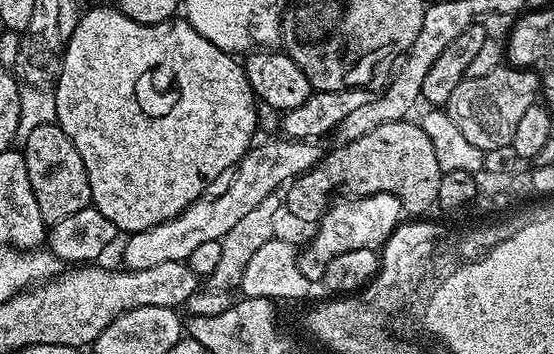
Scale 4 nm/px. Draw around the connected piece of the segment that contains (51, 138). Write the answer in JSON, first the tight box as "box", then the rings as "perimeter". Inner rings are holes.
{"box":[22,123,91,224],"perimeter":[[[57,123],[37,127],[25,138],[22,151],[28,164],[29,183],[32,184],[36,204],[48,224],[59,222],[91,205],[91,185],[88,182],[87,169],[84,168],[75,146],[68,140],[67,133]]]}

